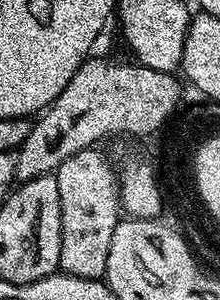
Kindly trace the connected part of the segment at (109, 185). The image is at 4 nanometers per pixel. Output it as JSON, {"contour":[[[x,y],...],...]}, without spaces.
{"contour":[[[95,147],[83,148],[78,154],[70,154],[55,170],[58,182],[58,202],[62,206],[62,254],[59,271],[65,276],[101,279],[106,270],[106,258],[110,258],[110,242],[114,238],[114,226],[122,219],[120,207],[120,181],[117,169]]]}

